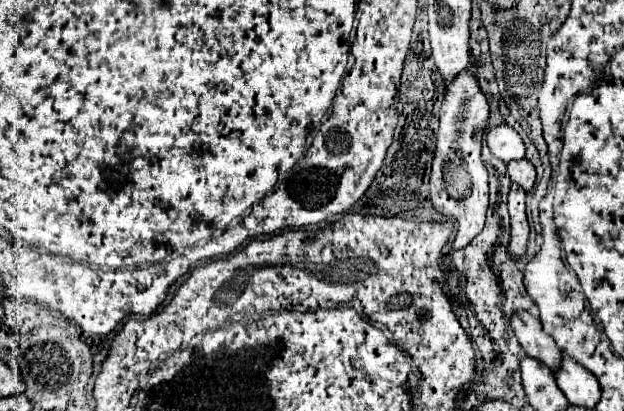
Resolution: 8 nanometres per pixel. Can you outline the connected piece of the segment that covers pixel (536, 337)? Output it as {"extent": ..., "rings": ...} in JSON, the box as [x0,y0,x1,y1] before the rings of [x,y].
{"extent":[511,312,563,372],"rings":[[[515,312],[511,318],[511,326],[527,356],[539,358],[539,362],[543,362],[553,372],[559,370],[563,354],[555,346],[553,338],[543,332],[539,318],[535,318],[531,312]]]}

